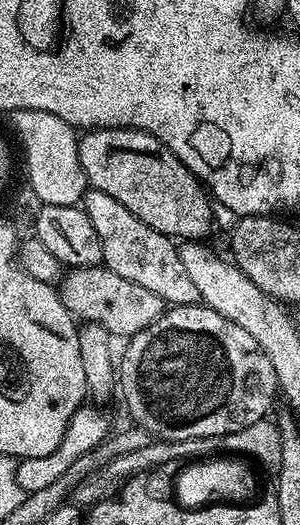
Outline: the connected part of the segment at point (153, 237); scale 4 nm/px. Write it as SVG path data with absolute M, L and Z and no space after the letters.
M89 187L82 201L84 213L94 222L94 230L98 230L98 239L102 242L104 255L103 267L114 270L114 274L122 274L122 278L130 282L138 282L146 290L158 294L165 305L201 303L198 286L190 282L190 277L180 261L180 249L174 243L173 237L163 236L158 230L146 226L122 202L114 202L110 194Z

